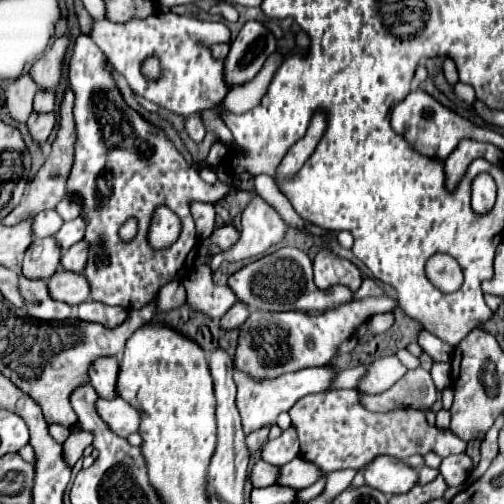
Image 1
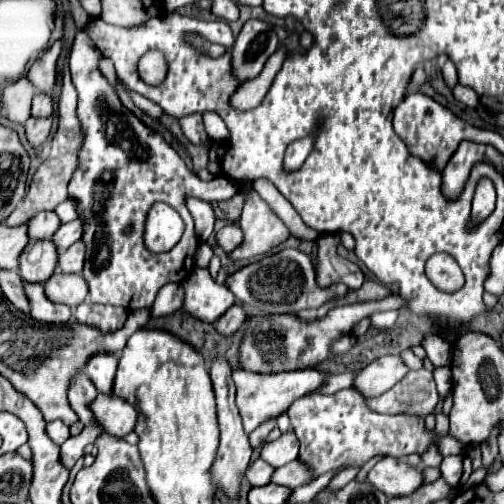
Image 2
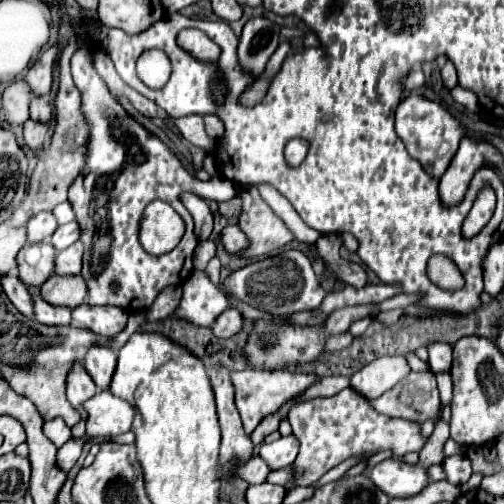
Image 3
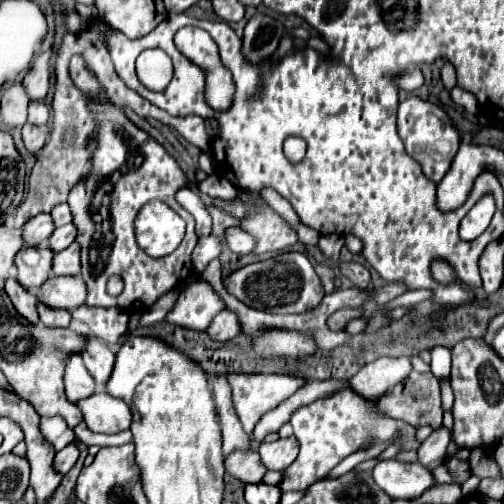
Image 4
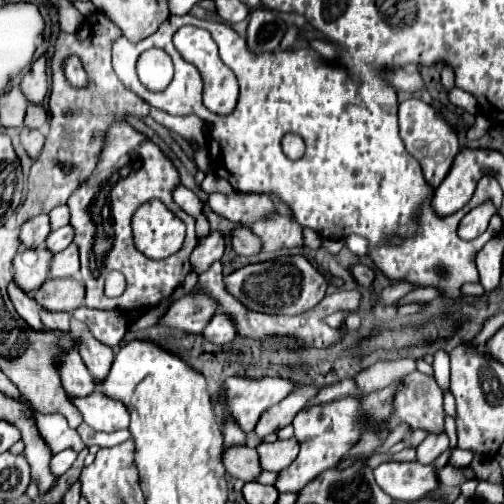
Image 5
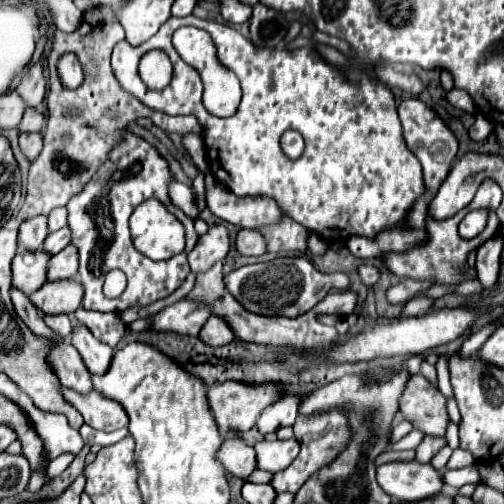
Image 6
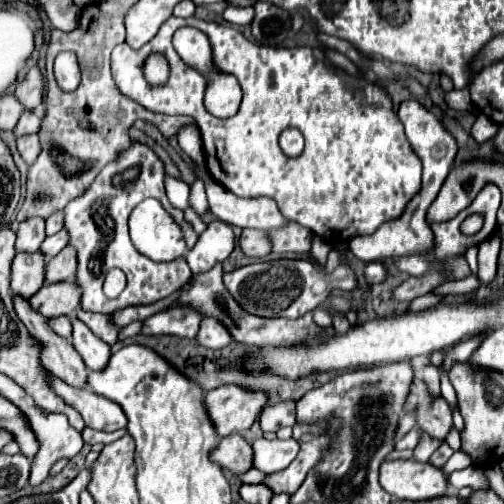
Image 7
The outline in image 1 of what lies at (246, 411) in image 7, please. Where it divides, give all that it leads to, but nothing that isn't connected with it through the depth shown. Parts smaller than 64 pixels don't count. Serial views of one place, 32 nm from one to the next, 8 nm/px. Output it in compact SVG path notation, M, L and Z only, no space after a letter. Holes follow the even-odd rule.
M320 366L320 368L304 368L300 372L288 374L288 376L278 376L276 380L262 380L256 382L242 372L234 372L234 382L238 386L238 396L236 396L236 406L242 418L242 430L244 434L250 434L254 430L260 430L264 426L272 426L276 422L276 416L280 412L288 412L300 398L316 392L326 392L332 386L332 380L338 376L338 370L332 366Z

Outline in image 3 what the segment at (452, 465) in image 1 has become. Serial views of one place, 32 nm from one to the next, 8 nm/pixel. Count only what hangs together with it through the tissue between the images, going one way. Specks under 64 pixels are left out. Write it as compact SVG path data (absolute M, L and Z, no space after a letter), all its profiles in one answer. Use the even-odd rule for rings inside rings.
M456 454L456 456L444 458L442 468L444 468L446 480L448 480L450 484L456 484L456 486L468 482L468 478L470 478L470 474L472 474L470 460L468 460L464 454Z

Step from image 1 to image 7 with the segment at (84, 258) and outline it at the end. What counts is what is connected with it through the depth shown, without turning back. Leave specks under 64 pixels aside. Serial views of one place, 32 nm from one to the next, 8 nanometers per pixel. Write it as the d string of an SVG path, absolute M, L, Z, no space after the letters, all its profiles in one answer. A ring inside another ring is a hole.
M66 246L60 254L56 254L54 258L48 260L46 264L48 272L46 272L46 280L44 284L54 284L54 282L74 282L76 278L76 248Z

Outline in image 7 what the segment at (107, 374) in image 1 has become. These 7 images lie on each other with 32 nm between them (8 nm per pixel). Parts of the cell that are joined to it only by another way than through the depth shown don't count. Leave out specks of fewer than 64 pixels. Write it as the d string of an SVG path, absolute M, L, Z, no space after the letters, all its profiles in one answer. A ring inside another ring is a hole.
M72 316L72 324L74 324L74 332L72 332L72 346L78 350L78 354L82 356L84 364L88 370L94 372L102 372L104 366L108 364L110 356L112 356L112 348L104 342L100 342L88 328L86 324L80 324L76 320L76 316Z

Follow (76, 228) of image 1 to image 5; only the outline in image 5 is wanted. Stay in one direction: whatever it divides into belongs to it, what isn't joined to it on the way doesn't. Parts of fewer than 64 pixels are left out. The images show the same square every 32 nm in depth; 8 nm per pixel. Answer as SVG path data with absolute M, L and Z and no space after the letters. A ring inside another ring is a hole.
M68 224L68 226L62 226L62 228L54 230L54 232L48 236L46 246L48 246L50 252L56 254L56 252L64 250L68 244L72 244L72 240L74 240L74 228Z

